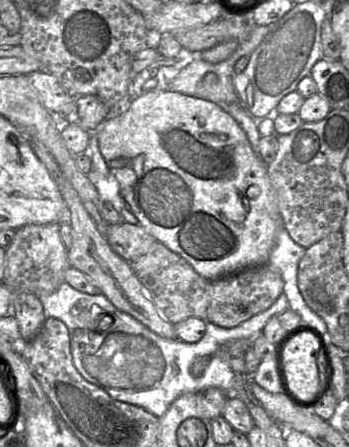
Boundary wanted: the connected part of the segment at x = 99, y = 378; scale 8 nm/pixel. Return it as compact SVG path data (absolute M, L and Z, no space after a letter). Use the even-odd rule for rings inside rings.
M63 282L54 292L48 295L38 295L46 318L56 318L62 321L69 332L70 350L73 363L85 380L92 383L114 399L139 406L157 418L161 417L169 406L185 393L198 393L206 388L218 388L229 397L234 391L234 373L230 365L221 360L216 352L221 345L230 340L251 340L262 332L267 321L288 308L288 299L282 292L275 302L266 310L252 316L248 320L232 328L222 328L209 320L205 321L205 333L195 342L188 343L180 339L167 339L152 332L131 315L117 309L103 294L86 294L74 289ZM209 356L208 363L204 366L201 375L195 375L192 367L197 358Z

